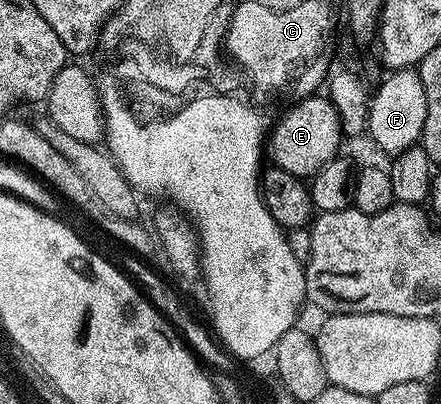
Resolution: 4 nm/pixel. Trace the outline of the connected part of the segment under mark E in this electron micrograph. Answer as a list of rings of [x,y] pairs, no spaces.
[[[324,94],[309,95],[290,111],[283,112],[281,120],[278,123],[276,120],[267,135],[267,155],[277,162],[274,164],[280,170],[302,177],[316,175],[323,165],[327,165],[327,161],[338,158],[340,147],[342,150],[343,132],[339,113],[335,113],[335,105]]]

